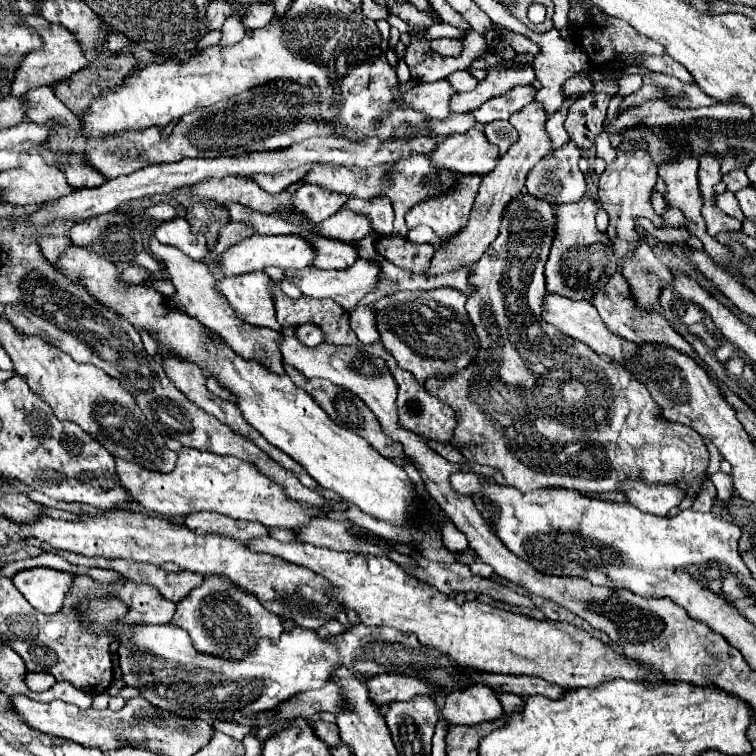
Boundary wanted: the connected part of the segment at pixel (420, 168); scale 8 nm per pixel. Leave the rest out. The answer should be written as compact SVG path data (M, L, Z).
M412 156L404 158L394 166L376 166L372 170L362 170L362 168L328 168L328 166L314 166L302 180L302 184L316 184L328 192L338 192L346 194L350 198L378 198L378 196L388 196L394 206L394 232L396 236L406 236L408 228L404 222L406 210L416 206L418 202L446 192L454 182L456 174L444 168L436 168L430 164L428 156Z

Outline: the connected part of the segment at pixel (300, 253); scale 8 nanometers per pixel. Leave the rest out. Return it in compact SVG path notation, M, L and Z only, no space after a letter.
M250 236L244 238L242 242L238 242L236 246L228 248L224 254L218 256L218 266L220 266L220 274L222 276L238 276L238 274L248 274L248 272L256 272L262 270L264 266L278 266L278 268L306 268L312 266L312 258L316 256L314 246L300 236Z

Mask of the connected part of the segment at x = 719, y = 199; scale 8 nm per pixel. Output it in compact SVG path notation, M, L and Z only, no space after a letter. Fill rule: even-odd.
M726 190L726 192L720 194L720 196L714 196L714 206L718 206L724 214L728 214L728 216L732 216L732 218L738 218L740 222L744 220L744 214L742 214L742 210L740 210L740 206L738 206L738 202L736 202L736 196L734 196L734 192L730 192L730 190Z

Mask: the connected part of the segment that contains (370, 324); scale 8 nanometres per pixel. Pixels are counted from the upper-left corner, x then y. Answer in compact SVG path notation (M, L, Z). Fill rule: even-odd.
M362 306L356 308L350 314L350 326L354 330L354 334L358 336L358 340L362 344L374 344L378 342L378 334L376 334L376 322L374 322L374 314L370 310L370 306Z

